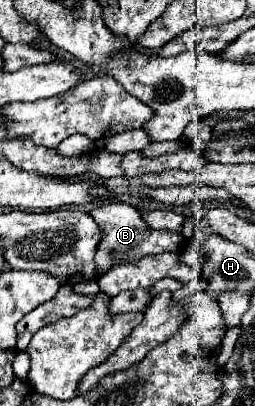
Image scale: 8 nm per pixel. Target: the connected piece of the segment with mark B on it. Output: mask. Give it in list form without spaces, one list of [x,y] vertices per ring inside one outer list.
[[[110,202],[110,204],[102,204],[94,210],[90,210],[90,216],[96,220],[98,228],[102,230],[102,240],[98,244],[98,252],[96,252],[96,266],[98,266],[98,276],[102,276],[104,272],[108,272],[112,266],[118,264],[130,264],[136,262],[138,258],[144,258],[146,254],[160,254],[160,252],[178,252],[184,244],[182,236],[176,232],[166,232],[166,230],[154,230],[150,226],[146,226],[146,222],[142,220],[142,212],[136,206],[130,204],[118,204],[118,202]]]

